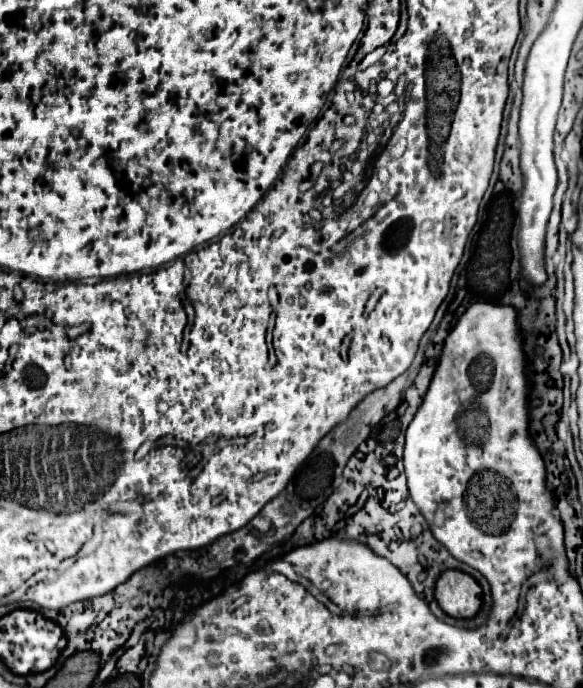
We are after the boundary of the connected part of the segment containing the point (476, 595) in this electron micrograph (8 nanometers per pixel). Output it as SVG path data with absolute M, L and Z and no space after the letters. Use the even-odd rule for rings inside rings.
M444 570L436 582L438 606L454 618L472 618L480 610L482 588L462 570Z

